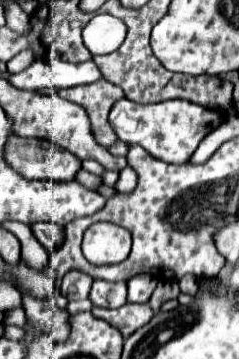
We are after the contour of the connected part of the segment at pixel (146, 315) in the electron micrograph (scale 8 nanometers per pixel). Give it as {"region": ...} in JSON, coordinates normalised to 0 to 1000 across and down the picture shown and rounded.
{"region":[[[519,847],[510,858],[485,858],[485,864],[444,864],[444,858],[385,852],[377,869],[402,886],[485,908],[510,925],[519,942],[536,942],[552,925],[569,925],[577,914],[619,903],[628,886],[636,886],[628,847]]]}

